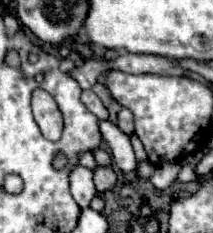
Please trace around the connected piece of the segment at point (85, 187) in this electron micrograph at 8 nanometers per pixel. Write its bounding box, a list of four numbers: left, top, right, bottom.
[70,165,98,209]

